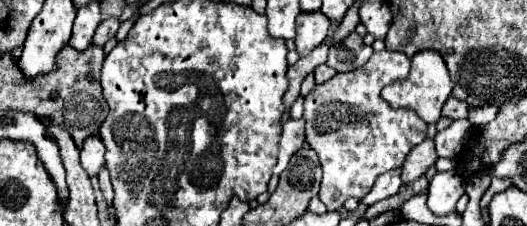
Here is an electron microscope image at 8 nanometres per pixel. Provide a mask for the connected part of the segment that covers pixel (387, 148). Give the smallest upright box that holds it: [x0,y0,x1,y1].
[304,52,426,210]

